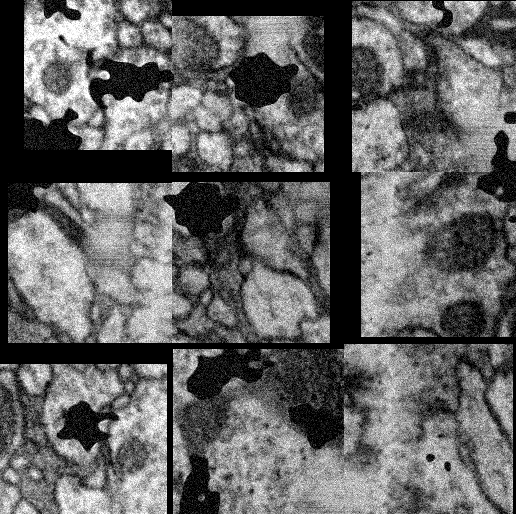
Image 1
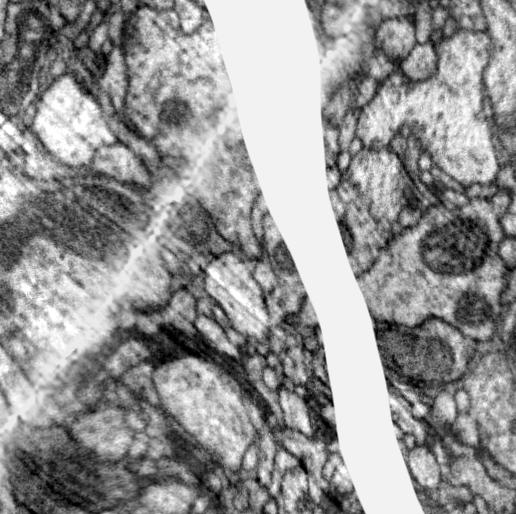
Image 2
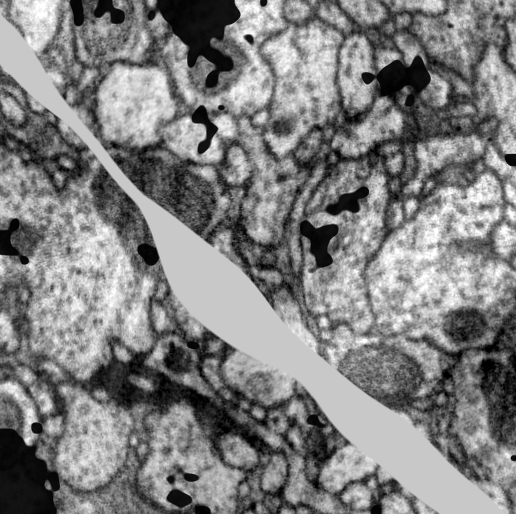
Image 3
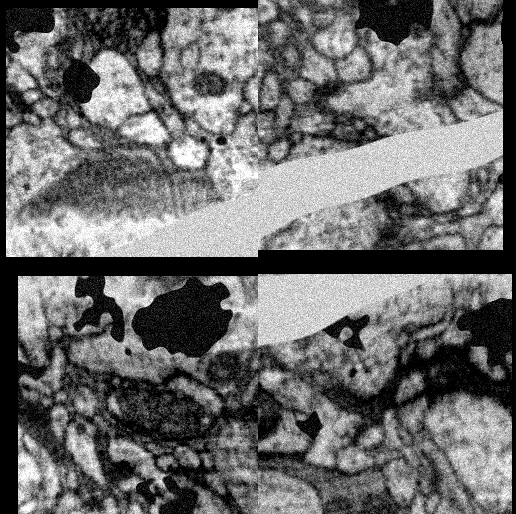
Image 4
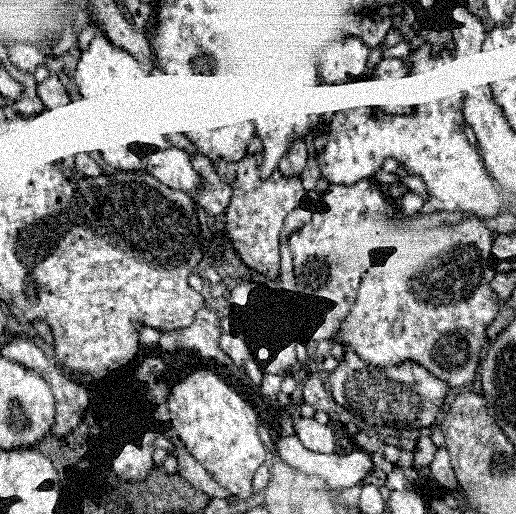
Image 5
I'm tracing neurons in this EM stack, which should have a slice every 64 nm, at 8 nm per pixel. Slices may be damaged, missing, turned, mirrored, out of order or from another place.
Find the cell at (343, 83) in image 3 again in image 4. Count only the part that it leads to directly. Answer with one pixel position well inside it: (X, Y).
(338, 42)

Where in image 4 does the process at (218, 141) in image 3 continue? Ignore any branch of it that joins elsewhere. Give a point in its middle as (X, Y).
(146, 129)

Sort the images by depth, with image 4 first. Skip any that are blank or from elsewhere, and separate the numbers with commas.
4, 2, 5, 1, 3

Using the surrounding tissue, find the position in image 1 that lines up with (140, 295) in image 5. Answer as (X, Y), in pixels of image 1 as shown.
(308, 472)

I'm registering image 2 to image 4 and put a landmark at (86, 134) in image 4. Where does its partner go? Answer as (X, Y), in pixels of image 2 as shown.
(45, 163)

